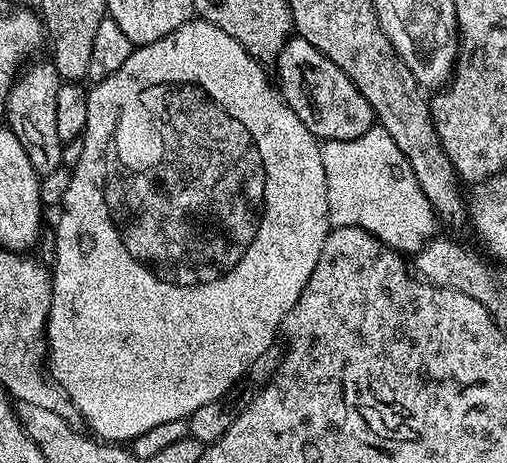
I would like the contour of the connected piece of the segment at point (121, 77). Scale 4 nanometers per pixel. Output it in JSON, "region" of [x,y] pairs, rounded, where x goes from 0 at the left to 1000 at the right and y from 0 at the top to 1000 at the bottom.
{"region":[[[379,37],[377,45],[357,52],[333,78],[318,78],[318,86],[302,86],[302,95],[286,95],[260,106],[254,130],[223,156],[207,173],[185,179],[172,194],[172,222],[176,225],[176,251],[172,253],[172,274],[164,281],[168,320],[152,359],[140,367],[136,408],[128,413],[128,432],[120,447],[124,464],[116,471],[116,482],[105,488],[110,505],[110,575],[101,583],[101,663],[93,685],[93,769],[89,775],[89,799],[103,825],[130,851],[136,866],[148,877],[154,901],[172,909],[170,927],[178,931],[189,948],[217,955],[221,959],[250,959],[258,948],[278,942],[278,933],[294,933],[294,924],[310,924],[310,916],[333,916],[333,907],[371,905],[396,873],[412,873],[420,864],[438,860],[450,842],[465,832],[471,814],[479,816],[489,806],[499,778],[515,760],[533,747],[544,745],[546,732],[554,721],[554,706],[570,665],[586,657],[602,613],[609,613],[609,596],[617,596],[617,579],[625,572],[625,553],[633,553],[633,533],[641,529],[641,510],[657,495],[645,460],[649,458],[649,432],[645,430],[645,400],[641,397],[641,363],[633,346],[633,307],[615,294],[609,276],[586,259],[586,251],[558,216],[558,205],[527,171],[521,145],[460,78],[446,69],[436,69],[428,52],[412,52],[402,39]]]}

